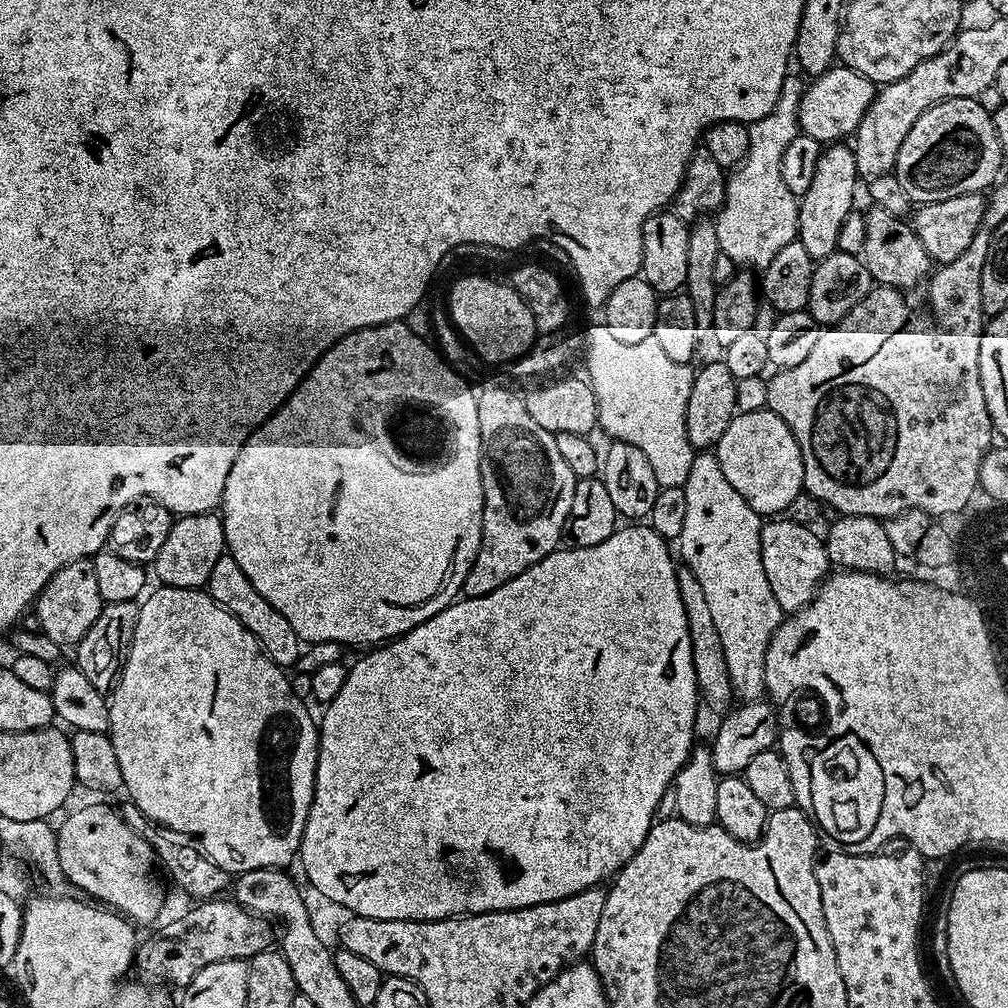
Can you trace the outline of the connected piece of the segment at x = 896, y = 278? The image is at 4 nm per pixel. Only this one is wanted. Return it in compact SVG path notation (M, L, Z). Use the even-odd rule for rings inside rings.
M872 206L869 209L864 217L866 246L862 253L862 259L864 265L870 270L873 281L885 288L897 290L912 288L919 280L921 282L927 281L933 271L934 261L926 254L915 227L911 223L905 222L901 217L890 214L881 208Z

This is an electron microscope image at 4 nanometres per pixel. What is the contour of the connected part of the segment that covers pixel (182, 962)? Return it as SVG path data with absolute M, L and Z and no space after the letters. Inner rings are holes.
M213 898L197 903L197 908L182 913L177 920L169 924L161 923L155 929L157 932L141 948L139 945L135 949L135 971L140 971L144 975L141 977L148 982L183 986L190 983L199 972L206 970L206 966L214 966L214 962L247 962L254 954L269 951L274 944L273 921L248 911L235 899L224 899Z

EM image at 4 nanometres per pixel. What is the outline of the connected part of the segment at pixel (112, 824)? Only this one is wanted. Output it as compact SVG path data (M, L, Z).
M88 804L85 808L76 808L58 824L55 831L58 862L62 864L62 873L73 889L81 888L85 897L119 912L133 925L155 925L161 919L159 916L164 908L164 888L152 873L152 867L157 867L158 864L153 847L147 838L140 836L126 824L115 807L112 809L104 804Z

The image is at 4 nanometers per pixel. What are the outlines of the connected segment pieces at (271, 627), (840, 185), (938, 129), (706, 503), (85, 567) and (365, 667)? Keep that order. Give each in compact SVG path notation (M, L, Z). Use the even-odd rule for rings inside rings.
M231 554L220 556L218 562L214 562L206 591L216 604L234 614L234 618L238 618L238 622L242 622L242 626L246 626L246 630L254 634L260 644L260 651L265 652L278 667L285 670L294 668L302 653L302 641L298 634L294 634L294 626L290 626L290 622L286 622L286 618L282 618L282 614L278 614L278 610L274 610L274 606L270 606L270 602L262 598L262 594L258 594L258 590L254 590L250 578L246 578L242 566L238 566Z
M833 142L821 151L814 179L810 182L810 190L799 197L799 235L802 246L810 253L815 262L825 260L829 254L838 249L838 230L842 230L842 222L854 210L852 204L856 200L856 154L847 143Z
M950 98L930 106L930 110L910 126L910 134L906 134L902 150L898 150L894 175L902 190L906 190L909 201L923 206L958 194L991 189L992 179L1000 172L1000 163L1002 157L992 113L982 108L979 99Z
M700 450L693 455L683 490L686 518L678 539L679 559L682 564L684 559L685 569L702 586L726 658L733 695L741 703L756 701L766 692L765 658L770 638L784 619L778 598L766 582L766 570L762 570L762 517L730 486L715 451Z
M91 559L75 560L64 564L62 570L58 570L46 582L46 586L40 591L34 601L34 613L39 631L46 634L46 638L54 638L62 646L75 646L98 622L98 614L105 605L102 594L98 594L98 581L94 575L94 566Z
M632 522L627 526L617 527L615 532L606 538L606 542L598 542L598 546L589 548L561 547L550 553L542 562L530 566L518 578L510 578L498 590L490 590L490 594L470 596L457 599L443 608L434 618L425 624L414 626L404 636L387 641L383 646L373 647L360 661L348 669L346 683L342 690L323 709L324 717L319 717L318 731L320 734L320 749L316 763L316 785L314 798L310 806L310 814L306 818L306 830L302 834L302 842L298 853L298 864L304 867L308 880L328 900L349 908L349 913L374 918L375 920L451 920L457 916L470 916L478 912L509 912L515 908L529 908L546 902L558 902L562 898L570 898L587 888L595 888L611 881L630 858L646 842L646 834L657 819L656 811L660 803L665 803L673 780L678 770L691 754L694 741L692 735L696 732L696 704L698 708L698 693L696 690L696 675L694 674L694 658L690 642L690 626L686 618L686 606L682 604L680 593L680 576L676 572L677 561L670 549L669 541L659 536L655 530L640 522Z

